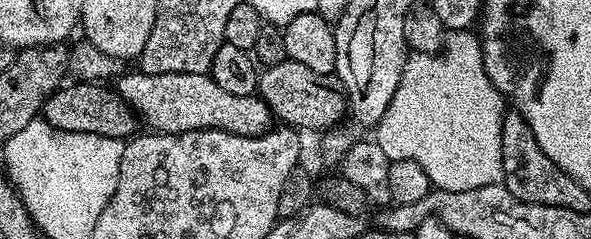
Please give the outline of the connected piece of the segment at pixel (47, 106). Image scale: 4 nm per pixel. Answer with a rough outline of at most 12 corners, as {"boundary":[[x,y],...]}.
{"boundary":[[76,80],[44,101],[66,132],[131,139],[141,119],[115,89]]}

